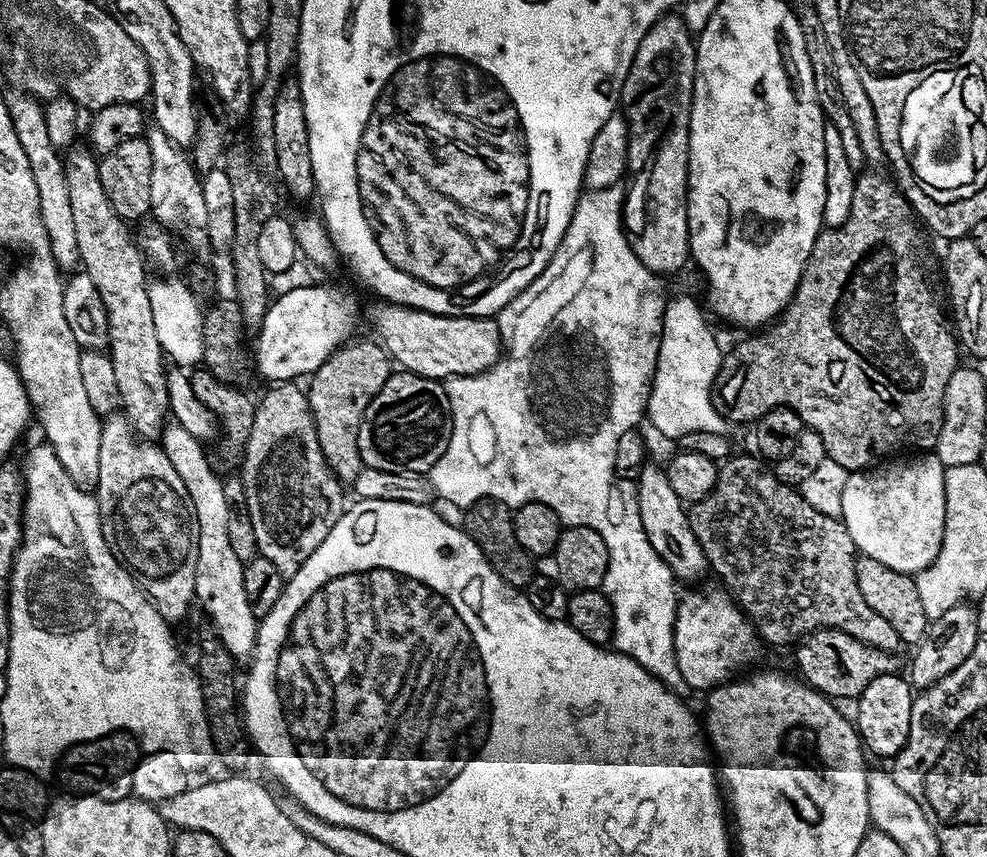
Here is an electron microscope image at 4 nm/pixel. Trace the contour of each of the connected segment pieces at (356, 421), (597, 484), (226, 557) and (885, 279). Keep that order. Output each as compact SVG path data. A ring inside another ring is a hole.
M349 339L340 345L334 354L330 354L330 358L326 358L326 362L322 362L322 366L318 366L318 370L311 373L309 384L306 384L308 401L310 402L310 410L314 418L314 426L318 430L318 442L322 446L322 454L328 463L328 469L342 482L354 482L358 478L361 468L364 467L362 458L358 454L358 430L362 418L366 414L366 406L374 398L374 394L378 394L378 390L382 390L382 386L386 386L388 377L394 371L393 361L384 350L384 345L372 340L356 340Z
M615 186L612 188L598 188L595 190L588 190L581 195L580 199L576 202L576 209L570 218L570 226L566 226L566 234L562 238L562 242L558 246L558 250L550 258L550 262L546 266L546 270L542 270L542 274L538 274L538 278L534 282L530 282L530 286L526 286L526 290L519 292L510 303L507 304L501 312L498 313L498 323L500 325L500 334L503 343L506 347L503 349L502 355L487 372L480 372L476 376L453 376L447 381L446 387L448 389L448 397L450 398L450 410L452 411L452 433L450 434L450 442L446 446L446 450L442 454L442 458L438 458L438 462L434 462L434 466L429 472L426 473L428 483L432 485L432 491L437 497L440 496L448 504L453 504L454 507L460 508L459 510L466 510L472 504L477 504L480 500L487 500L489 498L494 500L501 500L502 503L507 504L509 508L515 510L521 504L527 504L529 500L534 502L542 502L546 506L550 506L550 510L554 510L558 514L561 525L577 528L578 526L586 526L590 530L598 530L598 534L602 534L602 542L606 546L608 555L606 557L606 567L604 569L604 583L602 591L612 603L612 639L610 641L611 647L617 652L621 652L623 656L633 656L641 666L645 668L650 674L654 674L661 680L667 688L673 690L680 690L685 687L684 679L682 678L682 670L678 670L678 662L676 661L676 651L674 650L674 626L676 625L676 605L678 603L678 592L676 596L677 581L672 575L670 566L666 566L666 562L654 550L654 546L650 546L650 538L646 538L646 530L642 530L642 518L638 514L638 502L636 501L636 486L631 480L622 480L616 474L616 467L614 466L614 453L618 451L618 438L622 438L622 434L633 431L637 427L636 423L641 419L642 421L646 416L646 409L648 407L648 396L652 393L652 379L656 373L656 363L658 362L658 350L660 349L660 339L662 338L662 322L664 321L664 306L666 303L666 295L664 296L664 284L657 273L651 272L645 264L643 264L634 254L634 250L628 244L628 237L624 231L624 198L626 192L623 187Z
M172 422L165 427L162 447L174 470L178 470L178 478L182 478L182 483L190 494L190 502L194 502L194 514L198 518L198 562L194 574L196 600L212 619L211 627L226 650L230 650L230 654L237 658L251 657L256 646L258 618L253 614L246 598L246 589L242 587L245 563L238 559L230 546L227 529L230 505L224 493L224 480L216 477L216 472L204 453L205 445L202 441L194 438L194 434L189 434L181 424Z
M868 170L857 175L854 186L854 203L850 206L850 218L837 228L825 227L816 237L814 246L808 255L808 261L804 263L804 269L800 275L800 281L796 292L788 301L788 307L776 317L775 321L763 330L755 334L748 334L741 344L736 344L732 349L723 353L720 361L720 369L716 375L716 381L712 384L712 401L718 410L718 414L728 421L729 425L751 425L761 420L771 408L789 408L794 410L802 418L805 428L813 428L822 438L825 457L849 472L859 472L871 465L875 456L888 458L891 452L899 448L916 448L912 450L932 450L942 440L942 422L944 421L944 395L946 386L954 374L954 370L961 363L961 349L958 347L957 337L953 329L944 321L946 312L940 309L924 272L920 269L920 260L916 257L916 243L920 240L921 225L918 223L916 212L910 203L909 197L898 187L895 179L887 180L879 176L879 171ZM822 260L824 260L824 292L822 292Z

